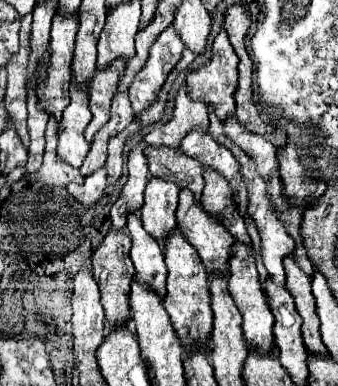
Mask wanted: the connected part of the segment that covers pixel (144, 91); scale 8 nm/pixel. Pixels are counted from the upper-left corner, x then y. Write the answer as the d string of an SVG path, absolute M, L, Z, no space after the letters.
M170 26L154 42L148 64L142 68L142 72L138 72L138 76L130 86L130 100L136 118L140 118L140 114L152 102L158 100L158 92L162 90L168 74L180 62L182 54L184 54L184 44L182 40L178 40L178 34Z

